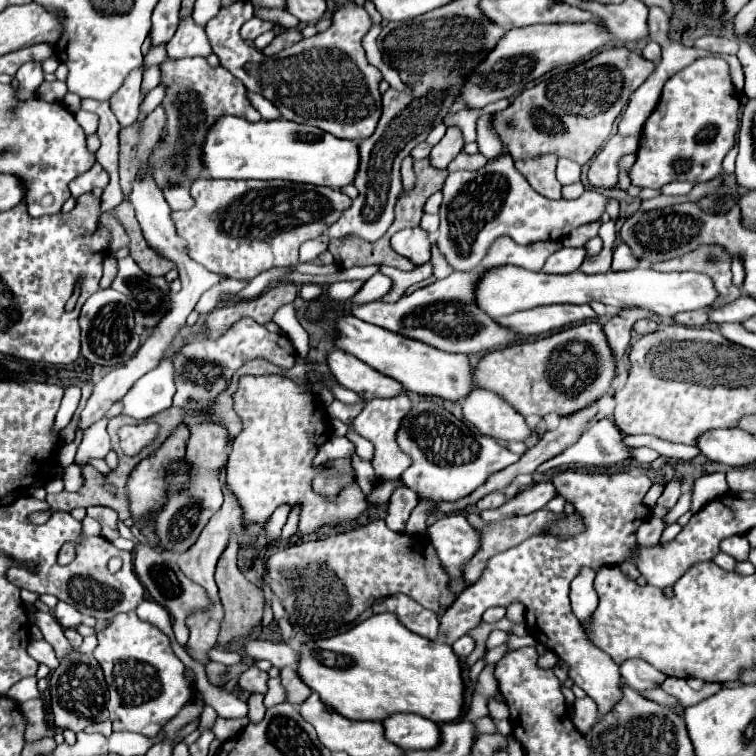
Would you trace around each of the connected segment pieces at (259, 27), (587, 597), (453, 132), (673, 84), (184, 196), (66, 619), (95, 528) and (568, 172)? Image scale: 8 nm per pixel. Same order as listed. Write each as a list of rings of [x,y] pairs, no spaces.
[[[254,16],[253,19],[249,19],[240,29],[240,34],[245,41],[255,41],[261,33],[269,31],[273,25],[269,21],[263,21],[259,17]]]
[[[583,569],[571,583],[571,607],[575,617],[583,623],[591,623],[591,613],[597,605],[597,593],[593,589],[595,573],[591,569]]]
[[[451,125],[441,141],[432,148],[429,154],[431,165],[439,170],[446,169],[461,149],[463,149],[463,133],[459,133],[459,129]]]
[[[703,57],[675,73],[663,87],[661,99],[645,121],[631,185],[659,189],[671,181],[711,181],[723,173],[723,157],[735,145],[739,127],[739,93],[721,57]]]
[[[167,183],[167,185],[163,187],[163,197],[165,197],[165,201],[169,203],[172,211],[187,210],[194,205],[189,189],[183,187],[183,185]]]
[[[63,601],[57,603],[53,615],[55,615],[55,619],[61,623],[61,627],[65,627],[65,629],[67,629],[67,627],[77,627],[77,625],[81,623],[81,613],[79,613],[73,605],[63,603]]]
[[[85,517],[83,519],[83,537],[95,537],[95,535],[101,535],[101,525],[95,519]]]
[[[559,159],[559,163],[557,163],[557,179],[563,185],[577,183],[579,177],[581,177],[581,167],[577,163],[573,163],[571,159]]]

